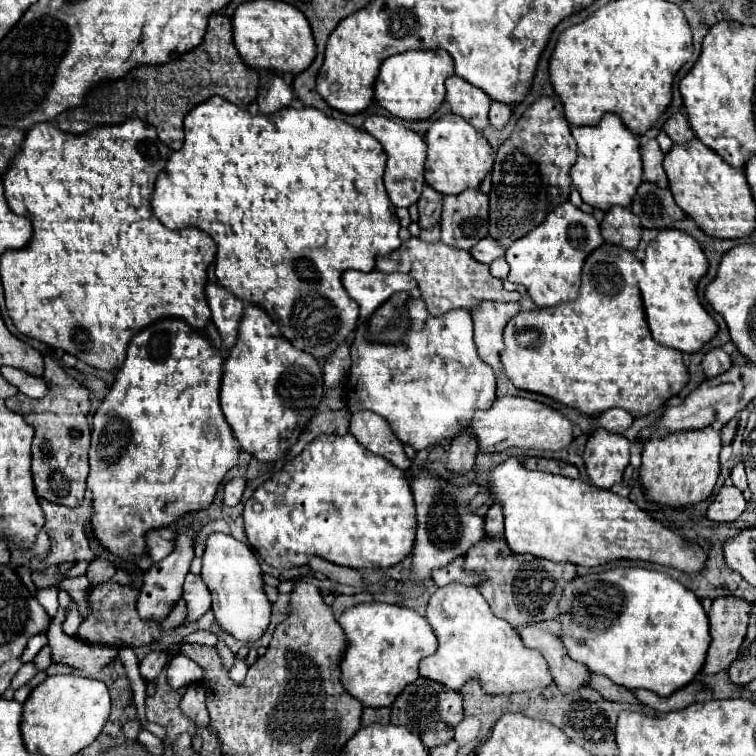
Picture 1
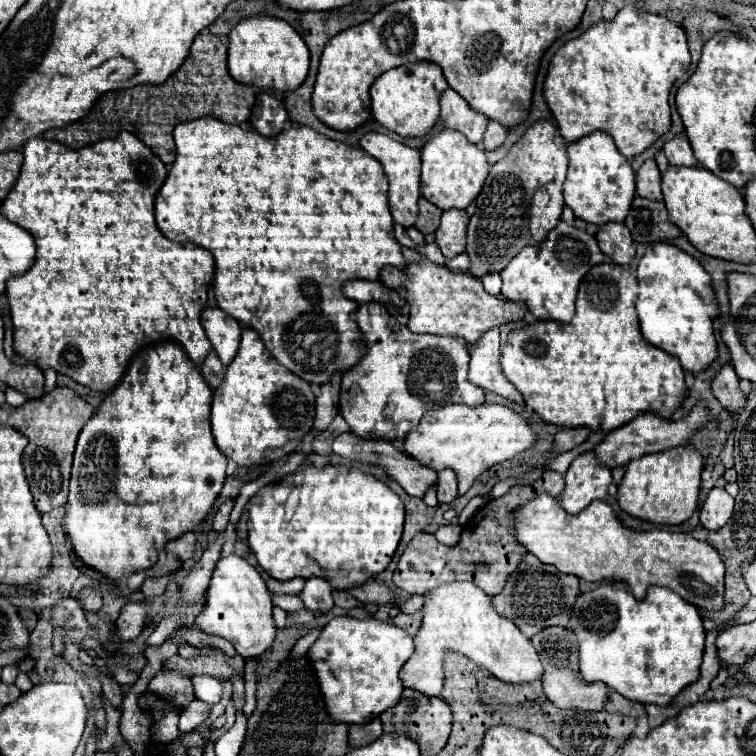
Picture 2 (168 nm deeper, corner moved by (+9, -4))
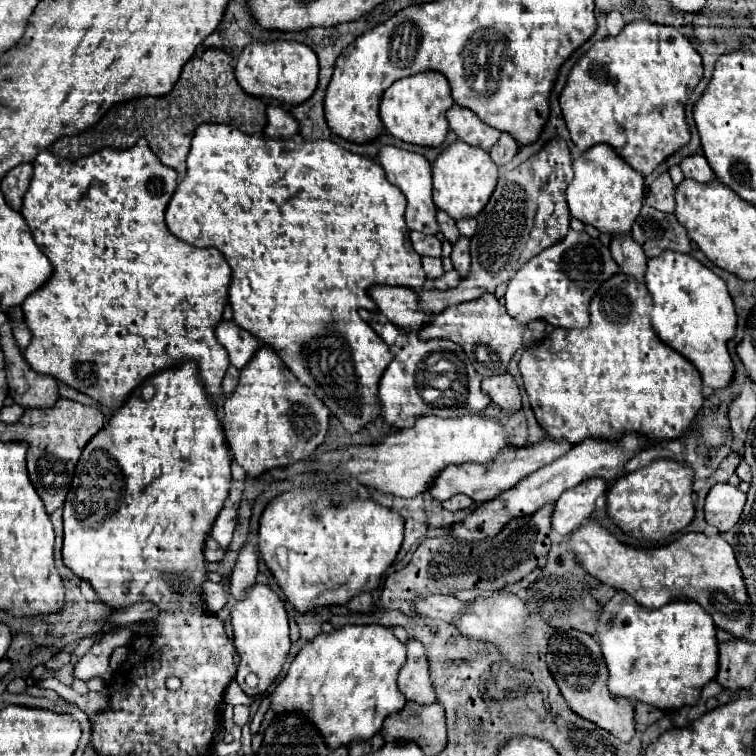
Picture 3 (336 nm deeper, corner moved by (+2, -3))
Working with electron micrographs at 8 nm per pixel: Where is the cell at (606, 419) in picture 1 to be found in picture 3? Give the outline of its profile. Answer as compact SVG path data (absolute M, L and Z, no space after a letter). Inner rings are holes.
M543 440L537 442L529 448L515 448L515 450L505 450L501 452L501 456L491 462L489 466L481 466L481 464L461 464L461 466L447 466L445 470L441 470L435 480L429 484L427 492L439 500L445 502L455 494L467 494L469 498L473 498L475 502L489 502L493 498L497 498L501 492L513 488L521 478L529 476L531 472L543 468L545 464L551 464L553 460L557 460L559 456L565 456L569 450L573 448L571 442L567 440Z

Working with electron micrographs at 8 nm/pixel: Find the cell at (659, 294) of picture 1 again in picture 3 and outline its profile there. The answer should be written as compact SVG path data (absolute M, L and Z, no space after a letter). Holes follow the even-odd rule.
M665 252L647 262L647 290L653 298L653 328L657 336L683 354L699 370L703 384L719 390L733 376L733 360L727 350L727 340L735 336L735 308L725 282L707 266L681 252Z

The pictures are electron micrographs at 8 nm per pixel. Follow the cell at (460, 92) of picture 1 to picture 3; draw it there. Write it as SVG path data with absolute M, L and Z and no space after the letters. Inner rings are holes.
M453 104L447 110L447 120L449 120L449 128L459 136L459 140L471 144L471 146L479 146L483 150L489 150L497 140L499 140L499 130L485 126L469 108Z

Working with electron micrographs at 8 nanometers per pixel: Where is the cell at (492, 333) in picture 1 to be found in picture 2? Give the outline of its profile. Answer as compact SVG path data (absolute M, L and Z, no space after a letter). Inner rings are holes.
M490 329L470 353L470 383L482 387L484 391L496 393L504 399L510 399L524 407L520 391L504 377L500 367L500 329Z

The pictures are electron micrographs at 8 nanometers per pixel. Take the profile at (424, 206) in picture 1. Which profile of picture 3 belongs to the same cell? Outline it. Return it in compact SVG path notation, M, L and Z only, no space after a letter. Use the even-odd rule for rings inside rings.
M437 210L437 224L439 224L439 232L449 240L449 242L455 242L459 238L459 230L455 226L455 220L443 212L443 210Z

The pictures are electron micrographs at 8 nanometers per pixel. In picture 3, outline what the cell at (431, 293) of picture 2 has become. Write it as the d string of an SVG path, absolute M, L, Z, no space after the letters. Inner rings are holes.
M489 292L477 300L461 302L461 304L445 308L443 312L433 314L431 320L427 324L423 324L423 328L419 330L419 336L421 336L421 340L447 338L447 340L457 342L465 350L469 360L473 362L475 370L481 376L491 376L491 374L505 372L511 356L519 348L527 348L531 344L537 344L545 334L533 332L531 324L519 324L513 316L507 314L505 306L499 304L495 294ZM479 348L483 348L483 350L479 350Z

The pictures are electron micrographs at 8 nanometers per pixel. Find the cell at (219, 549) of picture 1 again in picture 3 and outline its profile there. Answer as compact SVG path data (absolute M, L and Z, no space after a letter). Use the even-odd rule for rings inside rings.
M253 584L245 590L241 598L235 598L235 606L231 610L231 626L233 626L233 642L241 656L235 680L245 694L249 696L263 694L281 672L285 656L289 654L291 648L287 612L283 600L267 584Z

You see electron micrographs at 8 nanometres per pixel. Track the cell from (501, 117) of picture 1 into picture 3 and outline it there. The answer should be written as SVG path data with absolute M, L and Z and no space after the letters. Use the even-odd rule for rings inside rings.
M501 132L497 144L489 150L489 154L491 154L491 158L493 158L493 162L495 162L497 166L503 166L503 164L511 162L511 158L515 156L517 150L519 150L517 140L515 140L509 132Z

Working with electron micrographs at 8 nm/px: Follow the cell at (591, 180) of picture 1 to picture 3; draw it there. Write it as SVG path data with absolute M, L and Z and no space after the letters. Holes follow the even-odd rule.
M597 144L577 156L573 160L573 170L575 178L565 190L571 216L583 224L595 226L599 232L629 234L629 228L633 226L643 206L643 176L635 172L627 162L621 162L619 156L615 156L615 152L605 144Z

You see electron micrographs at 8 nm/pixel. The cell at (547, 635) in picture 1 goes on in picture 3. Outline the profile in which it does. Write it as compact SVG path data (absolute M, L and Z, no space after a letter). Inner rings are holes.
M575 628L557 630L549 642L549 650L545 654L547 666L551 676L555 678L563 698L567 700L569 708L583 716L585 720L591 720L593 724L605 728L607 732L615 734L619 740L627 742L635 734L635 720L633 720L633 704L627 698L613 696L607 688L607 668L601 656L601 648L597 638L591 634L579 632Z

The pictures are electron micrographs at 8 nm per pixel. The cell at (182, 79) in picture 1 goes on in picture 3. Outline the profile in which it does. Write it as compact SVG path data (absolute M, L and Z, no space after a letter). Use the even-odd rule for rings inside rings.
M205 48L199 56L193 56L173 86L171 94L165 96L141 96L137 100L121 102L109 108L109 112L91 128L75 136L63 136L55 140L51 150L67 160L89 156L103 148L131 148L139 138L147 138L151 150L159 156L163 164L177 170L179 176L185 174L185 160L189 154L189 144L193 132L199 124L215 122L229 124L245 134L261 134L265 128L265 102L261 98L249 96L235 80L233 58L219 48Z

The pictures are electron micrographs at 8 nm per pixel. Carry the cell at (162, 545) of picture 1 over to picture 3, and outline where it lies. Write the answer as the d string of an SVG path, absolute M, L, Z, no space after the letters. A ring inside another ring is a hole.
M207 536L205 538L205 552L203 552L203 556L205 556L207 562L217 562L217 560L221 560L225 556L225 552L217 546L217 542L211 536Z

